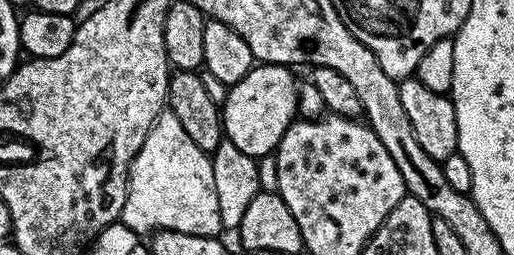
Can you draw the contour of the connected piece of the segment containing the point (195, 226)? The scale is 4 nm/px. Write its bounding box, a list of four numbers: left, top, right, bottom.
[121,109,224,237]

